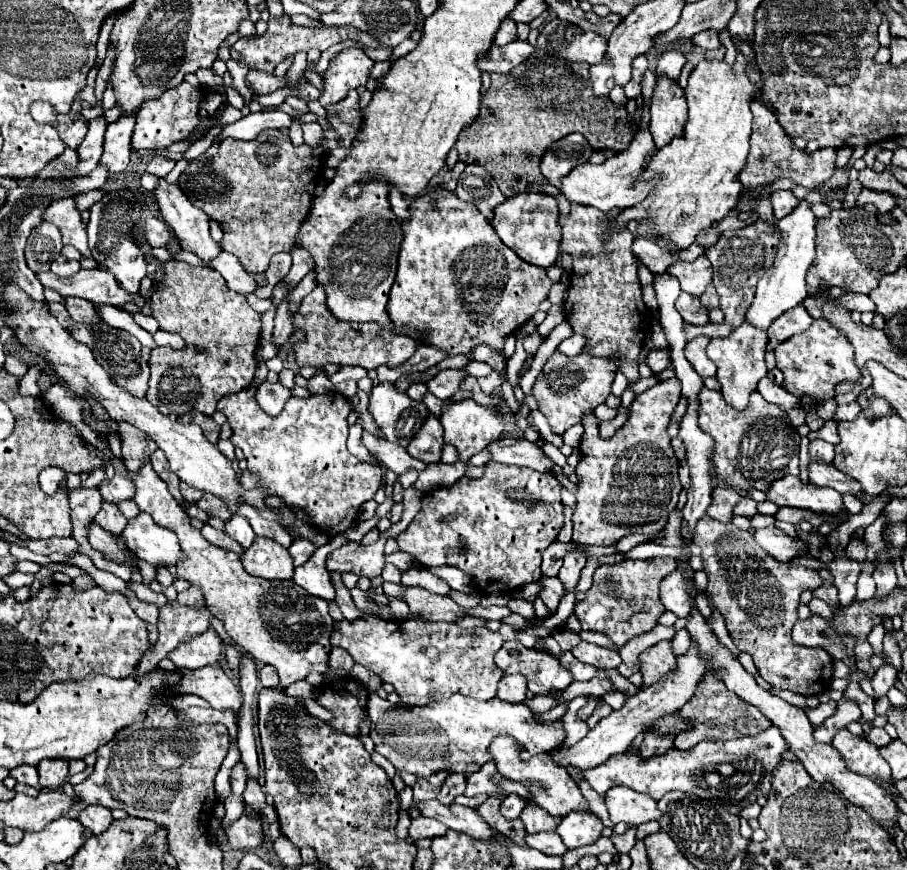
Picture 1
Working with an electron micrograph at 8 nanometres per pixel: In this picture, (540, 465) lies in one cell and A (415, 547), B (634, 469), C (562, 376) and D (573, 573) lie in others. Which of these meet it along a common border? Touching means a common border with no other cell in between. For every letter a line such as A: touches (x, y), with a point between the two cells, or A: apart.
A: touches (520, 466)
B: apart
C: apart
D: apart

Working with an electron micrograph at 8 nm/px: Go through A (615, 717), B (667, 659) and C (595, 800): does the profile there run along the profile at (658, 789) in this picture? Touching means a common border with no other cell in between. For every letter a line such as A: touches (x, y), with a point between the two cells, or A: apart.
A: touches (604, 761)
B: apart
C: touches (590, 786)

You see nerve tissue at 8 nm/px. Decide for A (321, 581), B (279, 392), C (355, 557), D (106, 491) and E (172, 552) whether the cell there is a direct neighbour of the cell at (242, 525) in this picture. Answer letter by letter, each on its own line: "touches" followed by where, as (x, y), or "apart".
A: apart
B: apart
C: apart
D: apart
E: apart

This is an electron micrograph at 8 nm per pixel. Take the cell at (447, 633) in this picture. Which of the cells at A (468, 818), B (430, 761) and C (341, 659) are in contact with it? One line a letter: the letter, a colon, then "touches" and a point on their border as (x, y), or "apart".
A: apart
B: touches (451, 695)
C: touches (346, 651)

